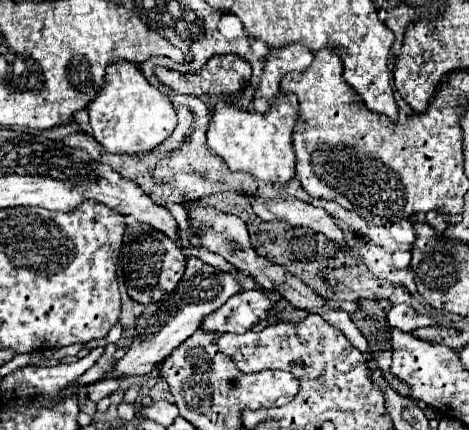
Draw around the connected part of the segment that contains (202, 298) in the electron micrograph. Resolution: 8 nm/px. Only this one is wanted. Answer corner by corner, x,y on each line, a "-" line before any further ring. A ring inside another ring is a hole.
188,259
184,277
178,283
178,287
168,297
164,297
162,301
146,305
142,315
136,319
136,337
132,339
128,353
116,361
114,371
110,375
98,379
96,383
88,385
88,393
86,393
88,399
98,403
100,399
104,399
104,397
108,397
120,389
118,387
120,377
124,377
124,375
146,375
152,369
156,369
162,363
162,359
170,355
172,349
176,349
180,343
184,343
192,333
196,333
202,327
204,317
218,311
232,295
236,295
240,291
242,291
242,285
236,279
236,275
222,271
218,267
206,265
200,259

